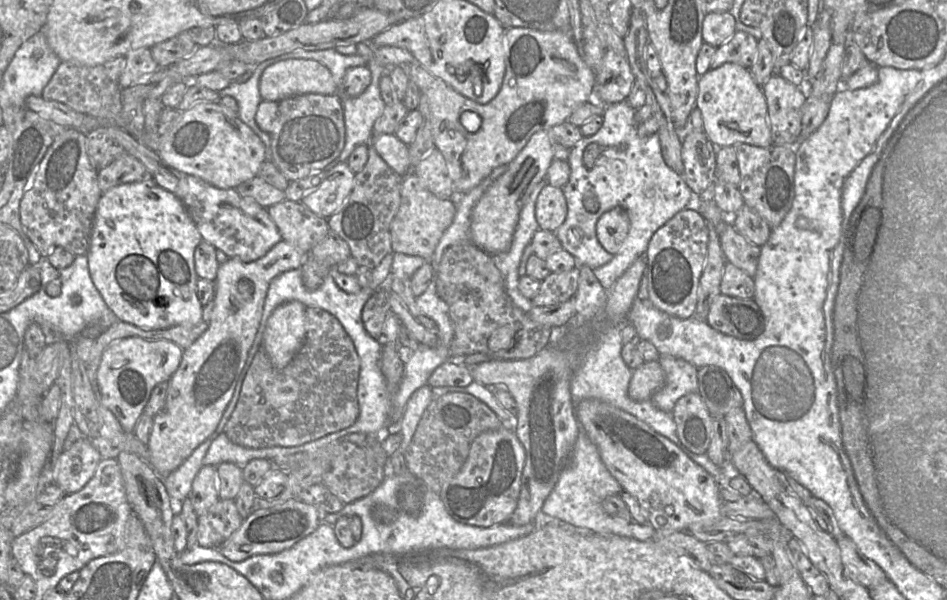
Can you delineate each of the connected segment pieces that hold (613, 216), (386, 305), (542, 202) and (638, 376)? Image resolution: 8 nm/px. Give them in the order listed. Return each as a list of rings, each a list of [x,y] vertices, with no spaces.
[[[614,207],[600,215],[595,231],[600,244],[610,254],[615,255],[627,236],[628,228],[626,211],[621,207]]]
[[[378,289],[365,303],[362,310],[362,322],[365,330],[373,338],[383,334],[384,322],[391,312],[390,297],[386,289]]]
[[[545,183],[535,200],[535,218],[541,230],[556,230],[567,215],[566,199],[562,187]]]
[[[659,361],[644,362],[633,370],[628,394],[634,401],[645,401],[657,393],[666,383],[665,373]]]

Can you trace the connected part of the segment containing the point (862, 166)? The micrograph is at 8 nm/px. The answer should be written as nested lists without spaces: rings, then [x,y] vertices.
[[[896,115],[889,122],[887,128],[878,138],[874,149],[869,153],[849,174],[842,186],[841,209],[843,214],[842,230],[847,228],[850,216],[859,201],[861,200],[871,172],[880,159],[884,150],[884,145],[890,135],[894,132],[900,123],[903,115]]]

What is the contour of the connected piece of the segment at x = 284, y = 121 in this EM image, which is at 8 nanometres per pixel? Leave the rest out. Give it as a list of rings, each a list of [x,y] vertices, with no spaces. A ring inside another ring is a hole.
[[[301,94],[260,102],[255,121],[271,140],[272,162],[291,182],[306,178],[335,160],[345,145],[342,96]]]

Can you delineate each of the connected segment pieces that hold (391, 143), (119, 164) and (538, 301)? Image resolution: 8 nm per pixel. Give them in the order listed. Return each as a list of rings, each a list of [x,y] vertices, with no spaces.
[[[395,134],[374,136],[369,144],[397,174],[405,176],[410,171],[409,145]]]
[[[124,153],[97,173],[98,184],[102,192],[112,187],[143,182],[149,186],[156,185],[146,167],[134,156]]]
[[[580,266],[563,272],[551,272],[541,281],[538,293],[531,299],[533,307],[545,307],[568,301],[576,293]]]

